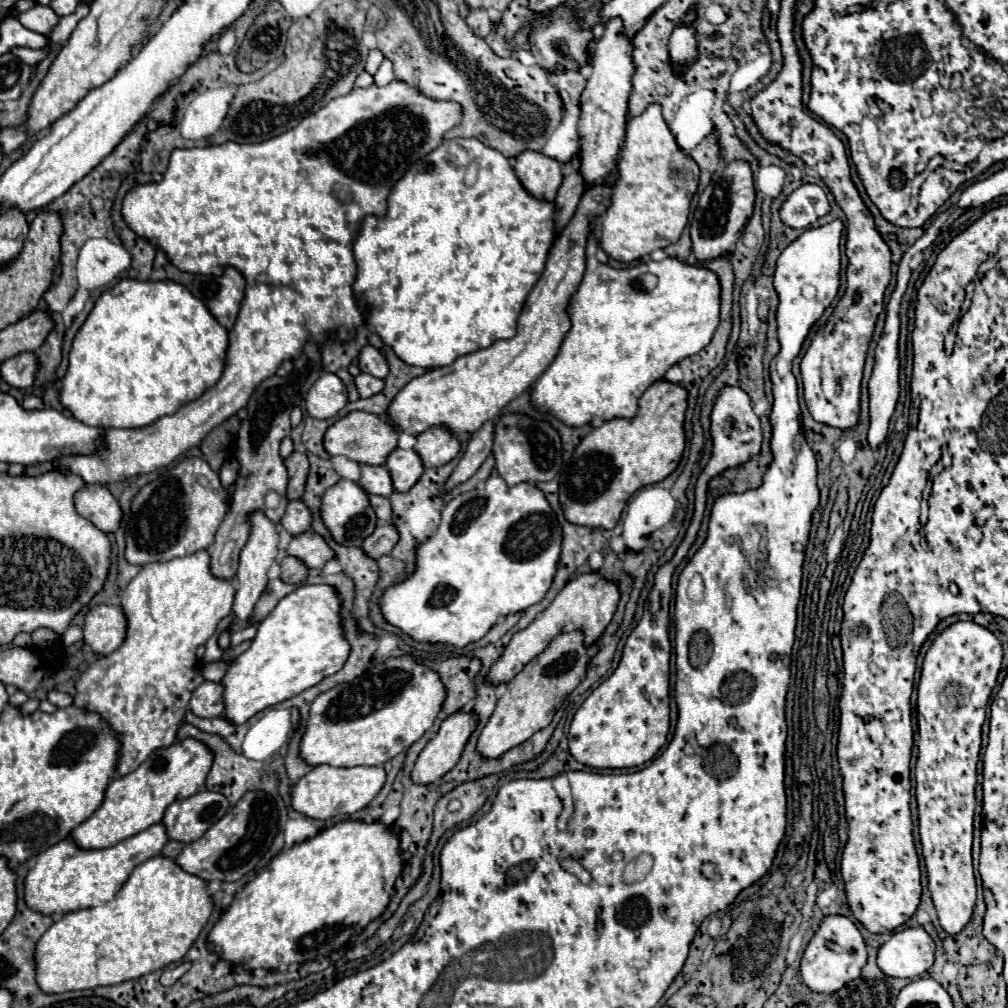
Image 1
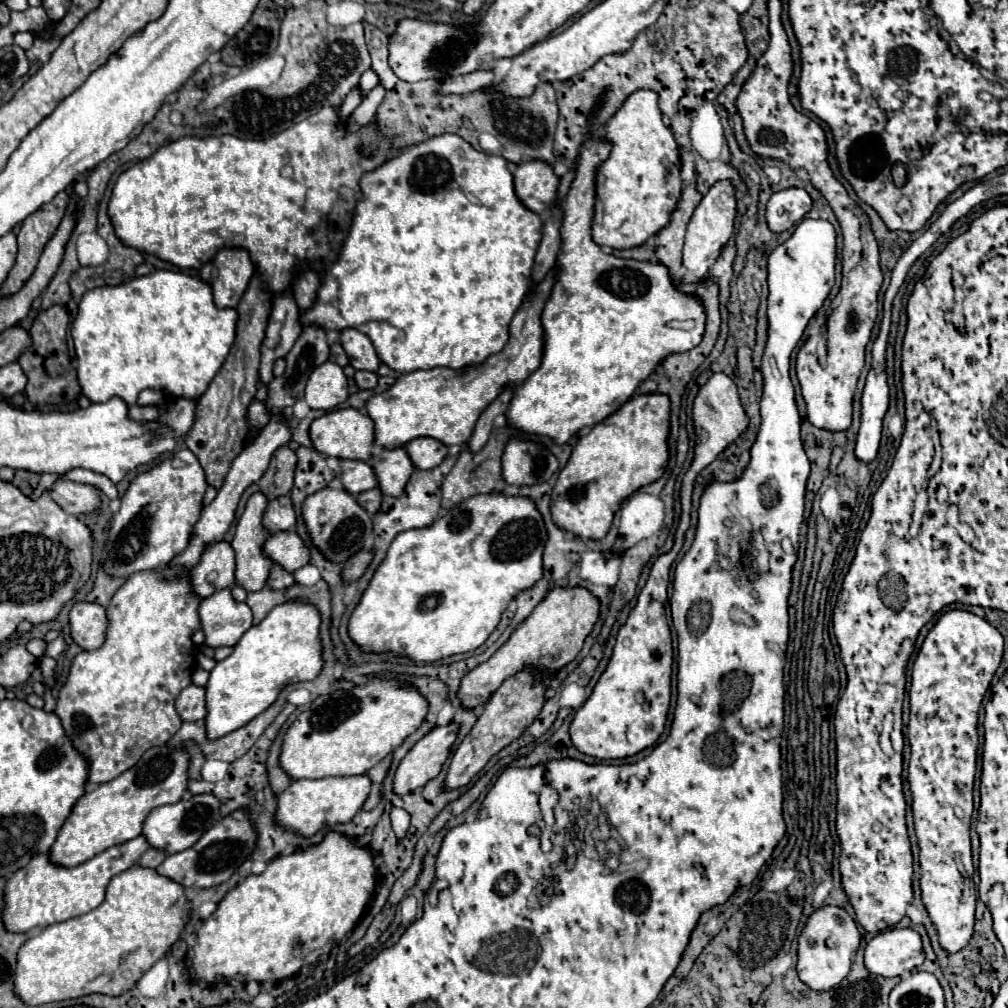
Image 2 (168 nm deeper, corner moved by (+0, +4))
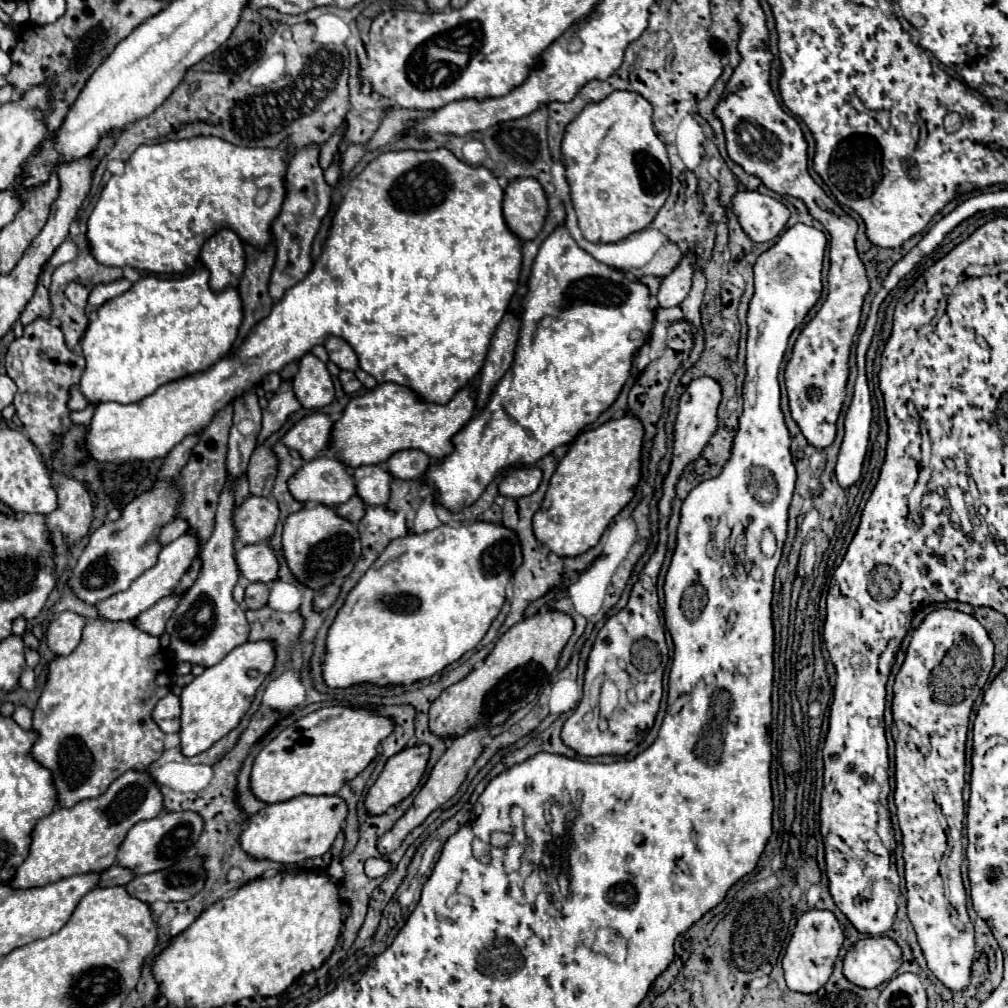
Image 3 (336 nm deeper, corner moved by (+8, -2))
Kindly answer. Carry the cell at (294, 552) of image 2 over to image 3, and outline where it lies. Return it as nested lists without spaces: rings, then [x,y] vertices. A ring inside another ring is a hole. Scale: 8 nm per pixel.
[[[258,542],[236,550],[236,566],[242,578],[248,582],[272,582],[278,574],[278,560],[268,542]]]

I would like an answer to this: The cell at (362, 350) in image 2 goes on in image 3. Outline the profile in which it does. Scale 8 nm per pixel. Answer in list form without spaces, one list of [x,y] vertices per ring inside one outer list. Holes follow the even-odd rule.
[[[328,336],[326,342],[324,342],[324,348],[328,350],[330,360],[332,360],[338,368],[350,370],[350,372],[358,368],[358,358],[356,358],[352,346],[350,346],[346,340],[336,338],[336,336]]]

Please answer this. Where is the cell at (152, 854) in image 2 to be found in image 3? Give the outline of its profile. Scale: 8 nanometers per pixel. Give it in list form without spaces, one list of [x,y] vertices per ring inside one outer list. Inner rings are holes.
[[[114,864],[112,868],[104,870],[100,874],[100,880],[98,880],[98,888],[108,888],[108,886],[126,886],[130,880],[134,878],[134,874],[118,864]]]

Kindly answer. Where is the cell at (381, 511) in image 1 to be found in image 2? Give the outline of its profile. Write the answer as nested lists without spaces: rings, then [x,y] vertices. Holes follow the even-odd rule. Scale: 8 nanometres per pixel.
[[[372,488],[372,490],[366,490],[362,494],[356,496],[356,500],[370,512],[370,514],[376,514],[376,510],[380,510],[380,502],[382,502],[382,490],[380,488]]]

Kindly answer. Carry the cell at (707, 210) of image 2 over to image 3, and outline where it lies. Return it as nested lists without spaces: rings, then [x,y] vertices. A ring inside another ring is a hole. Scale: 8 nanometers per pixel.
[[[684,256],[680,266],[668,278],[662,280],[660,290],[656,294],[660,308],[678,306],[688,296],[692,286],[692,272],[694,272],[690,262],[692,262],[692,256]]]

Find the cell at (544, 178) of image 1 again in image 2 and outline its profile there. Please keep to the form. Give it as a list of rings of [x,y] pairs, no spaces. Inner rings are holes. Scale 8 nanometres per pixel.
[[[530,160],[518,164],[514,172],[514,186],[520,202],[526,208],[542,214],[552,206],[556,198],[558,176],[550,168],[550,164],[540,160]]]

